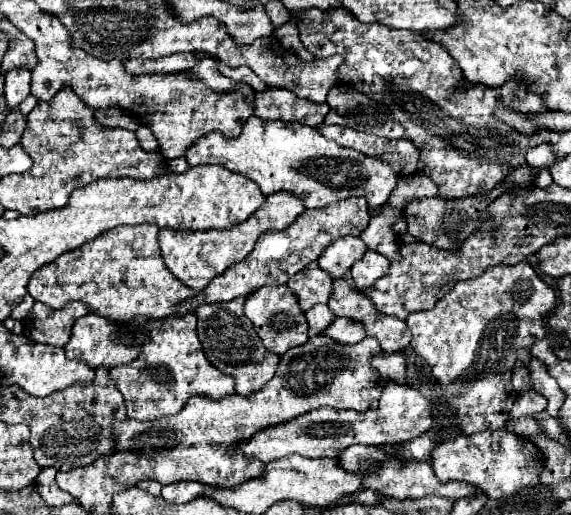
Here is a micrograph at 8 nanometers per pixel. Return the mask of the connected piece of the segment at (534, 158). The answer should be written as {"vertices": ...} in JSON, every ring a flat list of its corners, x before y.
{"vertices":[[551,145,533,147,527,153,527,163,531,167,535,167,535,169,539,169,539,167,551,167,553,161,555,161,555,157,553,157,553,151,551,151]]}

